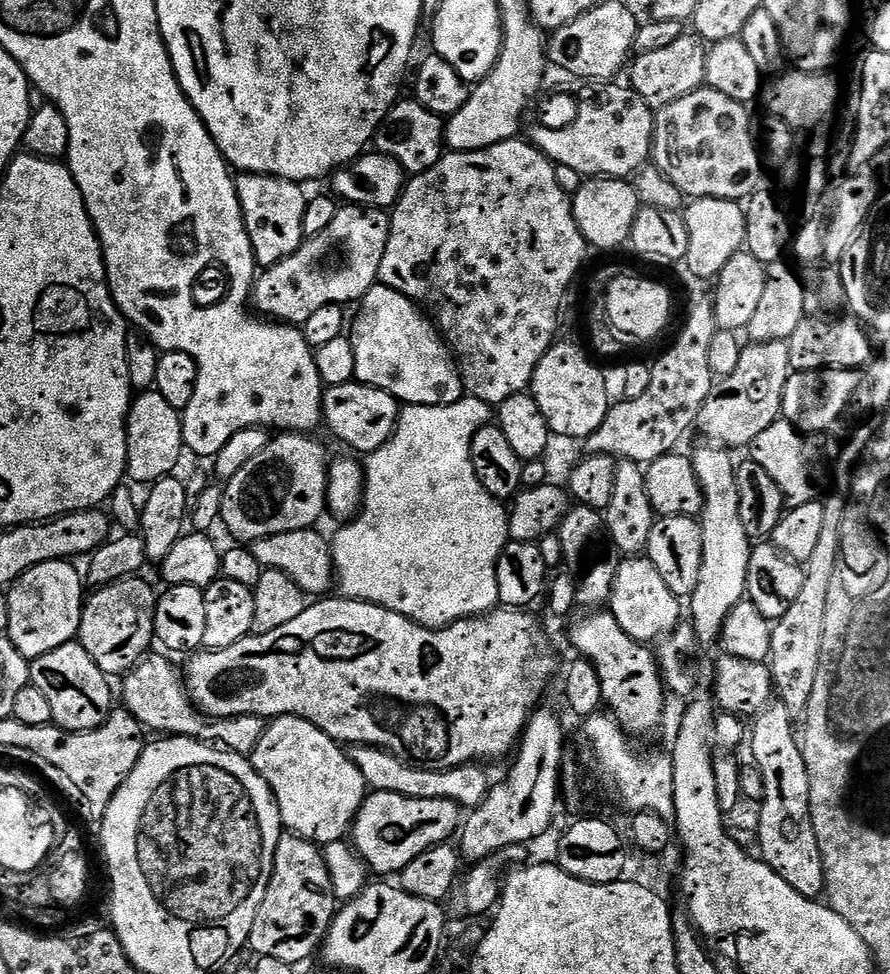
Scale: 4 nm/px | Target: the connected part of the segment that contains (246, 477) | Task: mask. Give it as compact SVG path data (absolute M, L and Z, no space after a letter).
M280 434L269 439L262 454L250 458L250 462L246 462L246 466L242 466L242 470L238 470L238 474L223 485L219 523L228 527L229 534L236 539L233 541L261 540L274 534L286 534L290 530L311 528L317 523L315 520L320 512L322 516L326 508L326 460L320 457L319 450L308 440L311 439L304 434Z

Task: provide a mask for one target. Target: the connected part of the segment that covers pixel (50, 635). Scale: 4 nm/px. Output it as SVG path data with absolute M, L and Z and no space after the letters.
M51 560L26 570L7 589L8 640L31 662L58 646L73 643L80 630L80 610L86 599L82 576L76 573L75 563L67 560Z

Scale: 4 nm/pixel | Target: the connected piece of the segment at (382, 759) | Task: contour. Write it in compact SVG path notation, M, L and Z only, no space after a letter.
M356 746L350 752L353 763L368 783L369 789L378 792L398 793L414 798L438 798L450 800L465 809L471 810L481 803L483 796L488 792L490 779L483 772L483 767L475 763L464 765L463 768L451 768L445 772L426 772L403 760L396 759L389 752L381 748Z

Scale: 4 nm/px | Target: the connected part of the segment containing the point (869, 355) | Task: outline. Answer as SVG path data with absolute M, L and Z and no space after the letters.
M806 318L798 326L798 330L794 330L794 334L788 339L788 366L792 372L822 372L833 368L834 370L853 370L867 369L868 365L874 359L874 348L872 352L872 344L868 341L869 333L863 324L855 318Z

